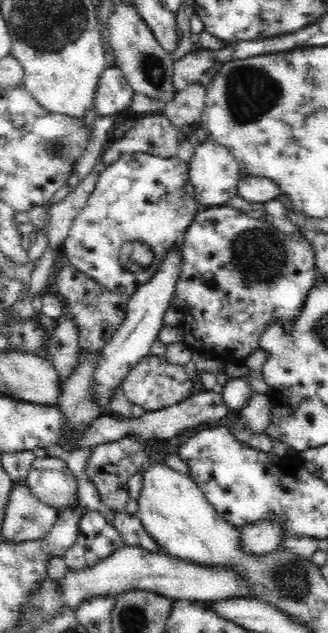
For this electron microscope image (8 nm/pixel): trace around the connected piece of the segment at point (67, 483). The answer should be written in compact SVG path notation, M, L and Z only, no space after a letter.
M35 458L27 475L26 486L40 503L61 512L76 507L78 480L59 458Z

